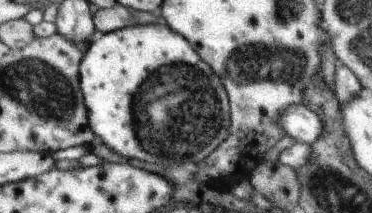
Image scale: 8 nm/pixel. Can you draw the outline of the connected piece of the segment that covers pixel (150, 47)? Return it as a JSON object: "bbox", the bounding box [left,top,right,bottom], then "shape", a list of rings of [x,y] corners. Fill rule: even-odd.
{"bbox":[79,25,230,167],"shape":[[[131,25],[121,29],[97,35],[82,57],[79,66],[80,90],[87,108],[88,122],[96,136],[102,138],[102,142],[123,158],[136,159],[148,164],[161,164],[171,167],[182,162],[198,164],[203,161],[227,136],[230,124],[229,98],[220,77],[206,64],[205,60],[194,50],[182,35],[174,32],[168,25]]]}

